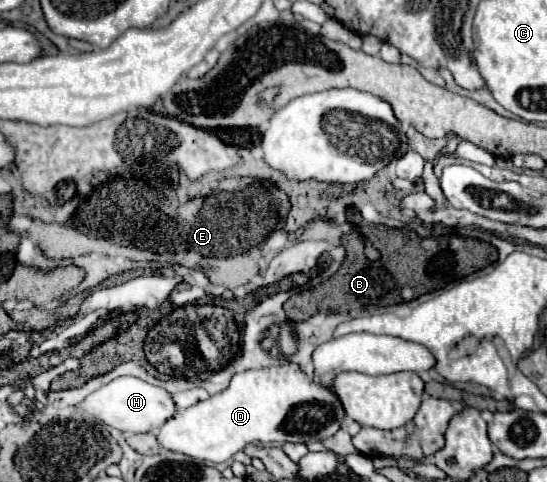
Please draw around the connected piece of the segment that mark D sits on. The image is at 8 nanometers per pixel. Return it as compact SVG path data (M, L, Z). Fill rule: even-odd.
M295 363L281 365L281 367L267 367L267 369L251 369L237 373L229 387L219 393L211 395L209 399L185 409L177 411L171 419L163 423L163 427L157 431L157 443L163 449L177 451L201 461L211 463L223 463L231 459L237 451L245 449L249 443L307 443L307 441L321 441L325 437L331 437L341 427L341 419L345 417L345 411L339 403L339 399L329 391L329 383L325 387L317 385L307 377Z

